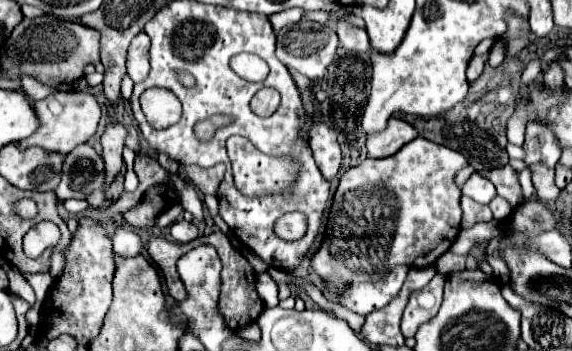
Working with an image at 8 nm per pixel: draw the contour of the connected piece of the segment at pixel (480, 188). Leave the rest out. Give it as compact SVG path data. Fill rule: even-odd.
M473 172L471 178L463 186L463 194L473 198L479 204L489 204L497 192L495 192L495 186L489 180L485 180L477 172Z

